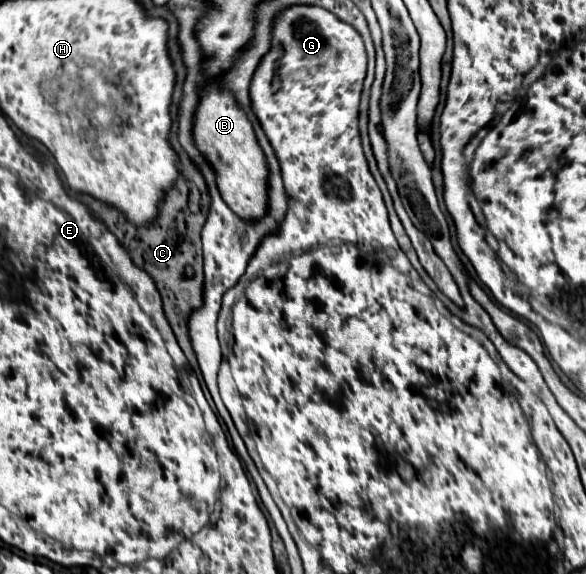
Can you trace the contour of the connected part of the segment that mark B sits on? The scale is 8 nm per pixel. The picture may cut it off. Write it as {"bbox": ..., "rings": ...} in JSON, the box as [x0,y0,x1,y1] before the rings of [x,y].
{"bbox":[195,87,267,219],"rings":[[[207,87],[195,117],[195,141],[217,171],[219,191],[225,203],[243,219],[259,219],[267,209],[267,161],[255,139],[253,127],[231,93]]]}

